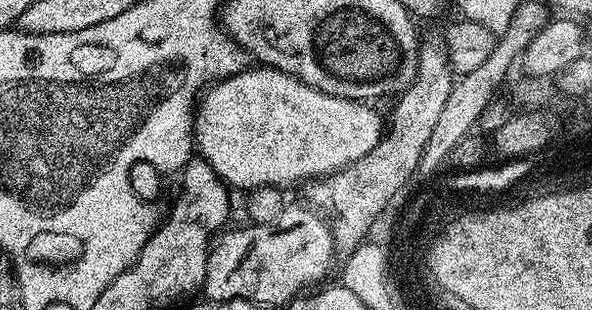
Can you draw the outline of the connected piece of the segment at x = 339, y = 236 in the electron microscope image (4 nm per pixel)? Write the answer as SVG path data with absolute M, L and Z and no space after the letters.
M443 41L423 43L420 46L420 59L416 65L414 84L409 85L395 99L396 107L393 108L388 127L384 137L370 150L366 156L351 162L343 169L333 174L325 175L322 179L315 179L305 185L306 194L313 207L319 211L338 210L338 220L333 221L332 237L333 247L337 253L347 256L357 249L369 237L369 230L376 218L383 212L390 200L405 186L406 182L415 177L416 168L421 160L421 153L424 151L426 141L429 140L431 132L434 130L435 122L446 107L447 98L451 94L454 75L448 64L446 46Z

